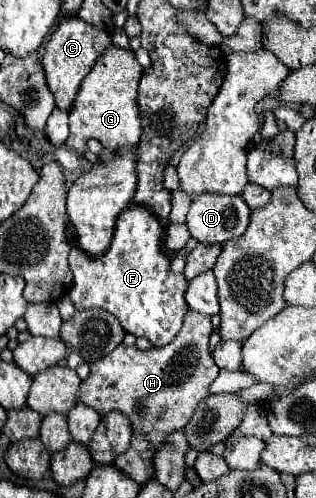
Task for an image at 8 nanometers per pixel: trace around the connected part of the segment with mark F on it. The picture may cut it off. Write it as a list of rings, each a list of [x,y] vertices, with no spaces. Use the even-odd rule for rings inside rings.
[[[131,204],[117,220],[115,236],[109,250],[99,256],[87,256],[73,248],[69,266],[73,272],[73,288],[69,298],[77,310],[101,308],[115,314],[123,328],[133,336],[147,338],[153,346],[167,344],[179,332],[183,316],[189,310],[185,300],[187,280],[183,274],[169,274],[169,256],[163,250],[163,224],[139,204]]]

